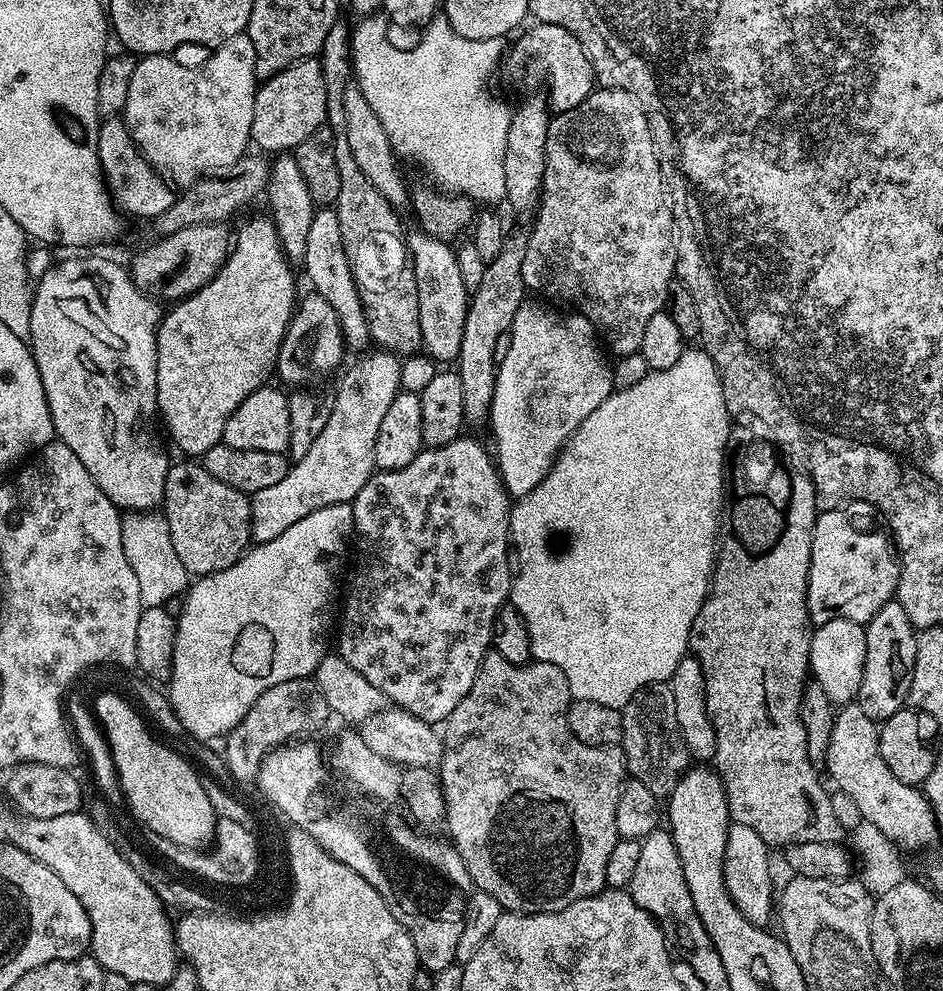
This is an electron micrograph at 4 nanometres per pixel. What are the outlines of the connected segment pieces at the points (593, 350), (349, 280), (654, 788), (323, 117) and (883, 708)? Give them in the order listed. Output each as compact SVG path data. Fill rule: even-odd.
M531 302L520 304L518 306L518 314L514 314L512 327L506 333L510 338L510 346L506 350L506 358L498 361L496 385L494 386L494 398L492 399L492 411L490 413L492 436L496 439L496 452L494 448L496 467L500 470L500 477L504 483L504 488L507 490L509 497L512 498L519 498L530 494L530 490L534 490L534 486L538 486L538 482L542 482L546 478L546 474L552 468L552 463L556 460L556 455L564 447L564 443L574 434L574 430L578 430L578 426L582 426L582 422L586 422L586 418L590 418L590 414L594 414L594 410L598 410L598 406L602 406L602 402L606 402L606 398L612 395L614 391L612 387L612 364L610 360L607 360L609 357L606 355L605 349L598 343L596 327L588 321L587 316L575 310L555 312L554 309L547 308L547 306L552 307L547 303L536 303L540 304L531 304Z
M320 206L315 209L313 222L307 233L302 268L312 283L311 291L326 298L326 302L330 302L330 307L334 309L334 314L338 314L338 326L342 330L345 349L352 351L353 348L353 353L363 353L369 347L372 335L366 322L366 310L362 306L362 300L358 298L358 286L354 286L354 274L350 274L346 246L342 246L342 225L338 222L335 207Z
M667 683L650 684L641 688L622 709L624 731L624 757L628 763L628 776L642 782L657 798L667 797L681 776L690 767L686 742L678 730L678 717L674 714L674 694Z
M319 59L300 60L257 87L251 143L265 148L260 150L268 154L295 150L314 134L314 130L325 127L327 119L326 82L322 78Z
M893 599L865 627L866 660L862 671L861 689L855 703L862 706L862 714L866 718L882 722L909 703L908 691L914 678L914 662L916 661L917 629L913 628L910 618L906 618L904 605Z

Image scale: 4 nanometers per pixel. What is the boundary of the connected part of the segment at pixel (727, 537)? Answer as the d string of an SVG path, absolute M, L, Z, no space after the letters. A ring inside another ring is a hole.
M748 440L748 441L746 441L746 442L745 442L745 444L740 444L740 445L738 445L738 446L737 446L737 448L736 448L736 453L734 453L734 454L733 454L733 456L732 456L732 453L731 453L731 456L730 456L730 463L729 463L729 464L728 464L728 465L727 465L727 468L726 468L726 499L725 499L725 502L724 502L724 510L723 510L723 513L722 513L722 519L721 519L721 522L720 522L720 531L719 531L719 533L718 533L718 547L717 547L717 550L716 550L716 567L715 567L715 568L713 568L713 569L712 569L712 582L711 582L711 584L709 584L709 585L708 585L708 597L706 597L706 598L705 598L705 600L704 600L704 601L703 601L703 602L702 602L702 610L698 610L698 618L694 618L694 622L693 622L693 623L692 623L692 629L691 629L691 630L690 630L690 638L689 638L689 639L688 639L688 646L689 646L689 649L690 649L690 652L691 652L691 655L693 655L693 656L695 656L695 658L696 658L696 660L697 660L697 661L698 661L698 663L700 663L700 665L701 665L701 666L702 666L702 674L703 674L703 675L704 675L704 677L705 677L705 678L706 678L706 686L705 686L705 687L704 687L704 689L705 689L705 690L706 690L706 706L707 706L707 707L708 707L708 713L709 713L709 714L710 714L710 718L711 718L711 719L712 719L712 725L713 725L713 726L714 726L714 730L715 730L715 731L716 731L716 758L715 758L715 761L714 761L714 771L715 771L715 773L716 773L716 775L717 775L717 776L719 776L719 778L720 778L720 781L721 781L721 782L722 782L722 786L723 786L723 787L724 787L724 793L725 793L725 794L726 794L726 798L727 798L727 799L728 799L728 815L729 815L729 817L731 817L731 819L732 819L732 820L733 820L733 821L735 821L735 823L737 823L737 824L741 824L741 825L742 825L742 826L750 826L750 830L754 830L754 831L756 831L756 833L757 833L757 834L762 834L762 838L763 838L763 839L764 839L764 840L765 840L765 841L766 841L766 842L767 842L767 844L768 844L768 845L769 845L769 846L776 846L776 844L781 844L781 846L787 846L787 845L789 845L789 844L801 844L801 843L802 843L802 842L826 842L826 843L827 843L827 844L838 844L838 843L841 843L841 841L843 841L843 840L844 840L844 839L845 839L845 838L844 838L844 837L843 837L843 836L846 836L846 829L844 829L844 828L843 828L843 827L842 827L842 826L838 826L838 818L834 818L834 806L833 806L833 805L832 805L832 797L831 797L831 795L830 795L830 792L829 792L829 789L827 789L827 790L826 790L826 789L824 789L824 784L825 784L825 781L824 781L824 780L823 780L823 779L822 779L822 776L821 776L821 780L822 780L822 781L820 781L820 776L819 776L819 774L818 774L818 773L816 773L816 772L819 772L819 771L817 771L817 769L816 769L816 768L815 768L815 767L814 767L814 765L813 765L813 762L812 762L812 759L810 759L810 758L809 758L809 756L808 756L808 751L807 751L807 750L806 750L806 730L805 730L805 729L804 729L804 727L803 727L803 726L802 726L802 714L801 714L801 713L800 713L800 703L801 703L801 702L802 702L802 694L803 694L803 693L804 693L804 685L805 685L805 683L806 683L806 681L807 681L807 680L808 680L808 679L809 679L809 676L810 676L810 671L809 671L809 665L808 665L808 659L809 659L809 658L810 658L810 646L811 646L811 638L812 638L812 634L813 634L813 629L814 629L814 625L813 625L813 622L812 622L812 620L811 620L811 619L810 619L810 617L809 617L809 616L808 616L808 607L807 607L807 606L806 606L806 586L807 586L807 585L808 585L808 575L809 575L809 574L810 574L810 546L811 546L811 545L812 545L812 531L813 531L813 530L814 530L814 522L815 522L815 521L816 521L816 518L817 518L817 515L818 515L818 507L817 507L817 508L816 508L816 504L817 504L817 505L818 505L818 497L817 497L817 494L816 494L816 487L815 487L815 486L814 486L814 485L812 485L812 477L811 477L811 476L809 476L809 475L808 475L808 473L807 473L807 472L805 472L805 471L803 471L803 470L795 470L795 471L796 471L796 472L792 472L792 473L788 473L788 472L783 472L783 470L782 470L782 469L780 469L780 468L779 468L779 466L778 466L778 465L776 465L776 452L777 452L777 449L776 449L776 448L775 448L775 447L772 447L772 448L767 448L767 446L766 446L766 445L764 445L764 444L759 444L759 442L758 442L758 441L756 441L756 440Z

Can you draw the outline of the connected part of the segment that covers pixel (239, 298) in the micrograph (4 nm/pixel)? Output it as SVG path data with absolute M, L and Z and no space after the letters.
M267 215L252 216L237 232L234 232L234 247L228 253L228 259L224 265L216 271L216 277L206 286L202 286L197 292L184 297L183 300L175 301L172 308L163 313L160 317L160 329L156 331L156 406L159 419L168 427L168 432L172 435L172 440L181 448L183 455L188 458L200 458L210 446L221 443L224 439L226 422L234 410L254 390L265 387L268 380L276 372L276 361L280 359L280 344L284 341L284 335L288 329L288 323L292 321L292 313L295 312L298 303L298 291L296 292L296 276L292 273L293 265L284 256L283 248L280 245L280 238L276 233L276 227Z

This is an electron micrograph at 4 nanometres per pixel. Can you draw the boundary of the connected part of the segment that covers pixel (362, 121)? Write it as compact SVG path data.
M349 82L346 86L346 94L342 98L342 102L346 109L346 143L348 143L350 146L350 154L354 154L354 162L358 162L358 170L362 170L362 174L366 174L366 178L370 179L370 182L374 186L374 188L383 194L383 197L392 204L393 208L400 210L403 209L402 206L407 207L410 202L410 190L408 185L406 186L400 174L399 168L396 166L396 163L398 163L397 154L390 146L390 138L386 138L386 130L382 126L381 120L378 119L378 114L374 114L373 108L370 107L370 102L366 102L366 97L364 97L364 95L362 94L362 90L359 86L356 85L355 82Z

